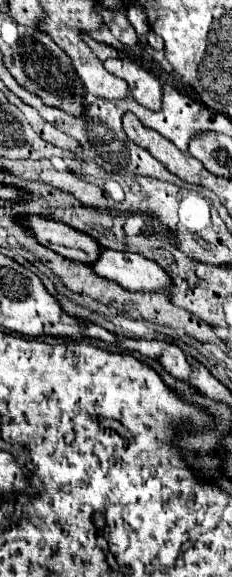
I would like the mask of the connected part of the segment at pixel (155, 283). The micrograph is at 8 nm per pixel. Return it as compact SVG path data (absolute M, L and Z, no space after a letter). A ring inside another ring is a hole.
M100 250L96 262L90 264L94 274L112 280L126 290L164 290L168 276L152 260L118 250Z

